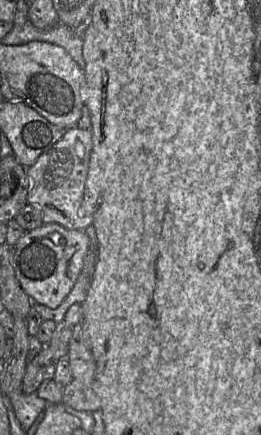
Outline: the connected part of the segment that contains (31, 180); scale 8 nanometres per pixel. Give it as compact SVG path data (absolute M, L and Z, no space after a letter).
M76 126L68 128L58 142L41 154L33 165L26 167L29 190L27 202L39 207L44 224L56 223L77 231L85 231L92 225L91 216L78 214L84 198L92 144L90 129L80 129Z

